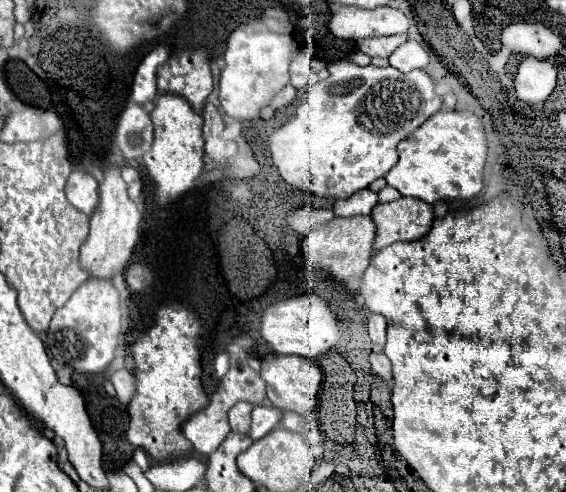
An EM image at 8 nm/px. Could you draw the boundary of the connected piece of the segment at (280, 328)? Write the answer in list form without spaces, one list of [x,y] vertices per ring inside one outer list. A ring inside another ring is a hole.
[[[316,294],[294,296],[268,306],[262,314],[260,334],[274,354],[296,354],[312,360],[328,352],[338,342],[336,318],[330,312],[328,304]]]

